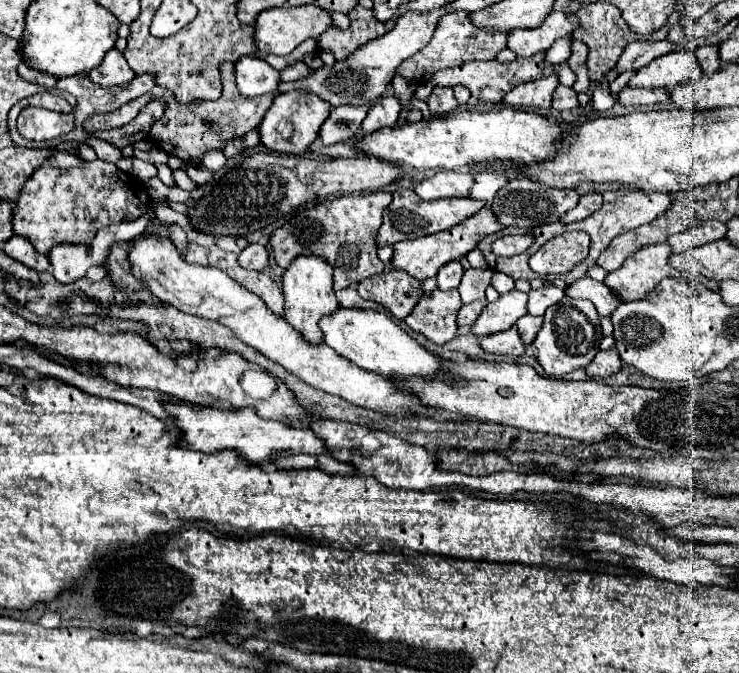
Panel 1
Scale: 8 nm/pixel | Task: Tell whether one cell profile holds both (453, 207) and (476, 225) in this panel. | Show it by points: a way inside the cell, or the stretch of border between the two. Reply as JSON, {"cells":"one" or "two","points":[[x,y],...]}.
{"cells":"two","points":[[393,245],[403,240],[414,240],[442,232],[443,230],[449,230],[449,228],[458,226],[461,222],[480,212],[486,205]]}

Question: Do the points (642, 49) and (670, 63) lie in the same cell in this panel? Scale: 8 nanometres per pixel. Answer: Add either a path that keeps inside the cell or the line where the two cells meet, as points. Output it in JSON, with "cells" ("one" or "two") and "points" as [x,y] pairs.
{"cells":"two","points":[[635,71],[659,56],[684,49]]}

